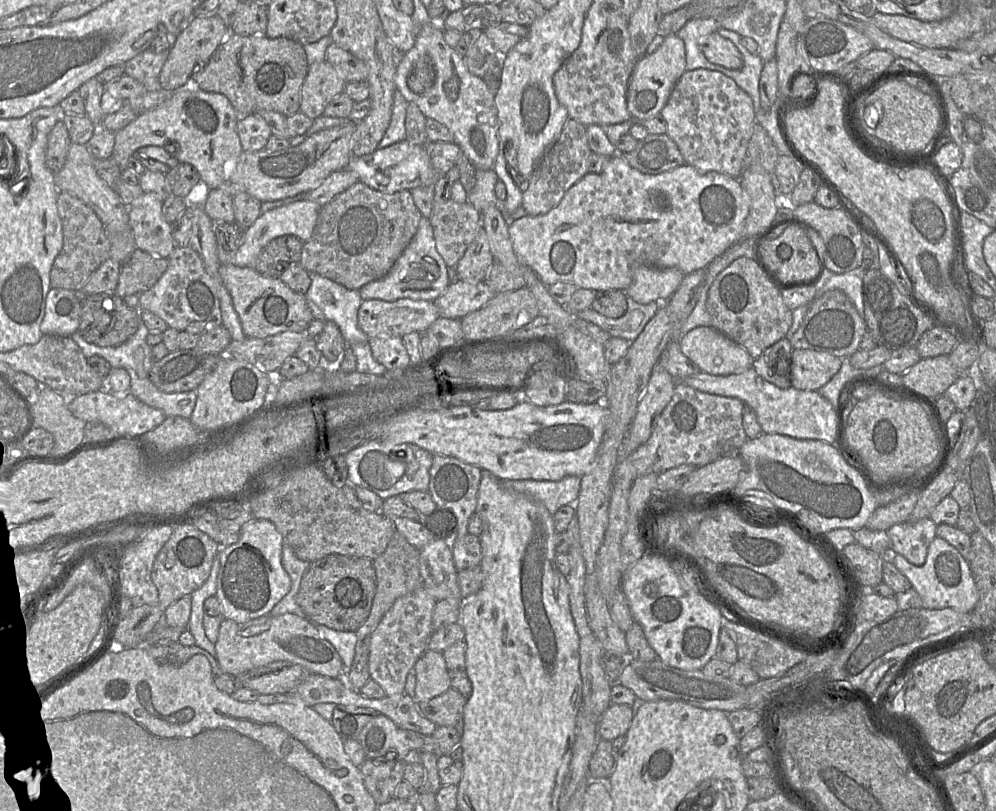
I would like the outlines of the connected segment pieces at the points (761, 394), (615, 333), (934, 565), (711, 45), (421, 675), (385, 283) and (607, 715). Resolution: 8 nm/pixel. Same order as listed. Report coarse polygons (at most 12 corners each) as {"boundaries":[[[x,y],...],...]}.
{"boundaries":[[[753,367],[676,381],[737,398],[763,433],[835,442],[835,410],[818,391],[778,388]],[[626,293],[628,309],[607,318],[592,307],[576,315],[631,344],[660,303],[640,304]],[[936,536],[921,566],[892,564],[923,608],[973,611],[978,590],[969,562]],[[718,32],[699,40],[713,64],[740,69],[743,56]],[[426,650],[415,663],[416,703],[451,687],[442,653]],[[429,218],[362,300],[435,301],[449,286]],[[610,704],[600,718],[600,739],[612,742],[626,735],[632,707]]]}

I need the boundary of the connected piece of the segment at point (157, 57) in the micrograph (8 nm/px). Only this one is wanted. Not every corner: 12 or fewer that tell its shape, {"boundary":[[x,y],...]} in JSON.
{"boundary":[[169,50],[141,52],[123,65],[124,74],[147,91],[161,90],[159,75]]}

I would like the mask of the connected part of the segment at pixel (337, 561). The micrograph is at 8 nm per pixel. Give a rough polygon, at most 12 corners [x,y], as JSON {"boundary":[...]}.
{"boundary":[[368,558],[310,563],[296,601],[307,618],[356,632],[376,574]]}

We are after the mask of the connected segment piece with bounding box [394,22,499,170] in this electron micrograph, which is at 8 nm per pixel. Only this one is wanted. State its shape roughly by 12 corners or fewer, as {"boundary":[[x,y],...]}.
{"boundary":[[439,23],[398,58],[396,89],[476,169],[499,151],[495,91]]}

